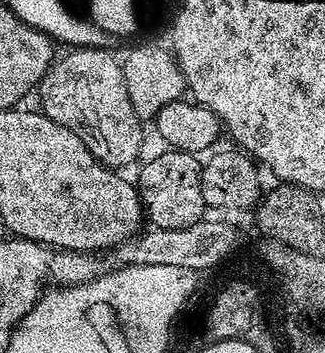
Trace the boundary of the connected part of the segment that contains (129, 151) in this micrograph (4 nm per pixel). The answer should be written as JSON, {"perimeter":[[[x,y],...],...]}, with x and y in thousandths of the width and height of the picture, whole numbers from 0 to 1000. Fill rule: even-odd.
{"perimeter":[[[228,136],[206,147],[206,159],[169,167],[111,252],[111,275],[129,292],[123,314],[160,346],[209,357],[329,476],[375,482],[437,431],[440,343],[406,312],[366,161],[320,136]]]}

